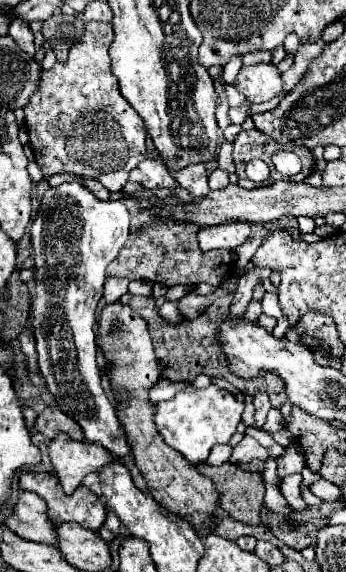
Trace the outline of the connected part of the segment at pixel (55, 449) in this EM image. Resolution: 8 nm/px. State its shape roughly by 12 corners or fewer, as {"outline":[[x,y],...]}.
{"outline":[[64,434],[48,456],[66,494],[114,460],[100,444]]}

